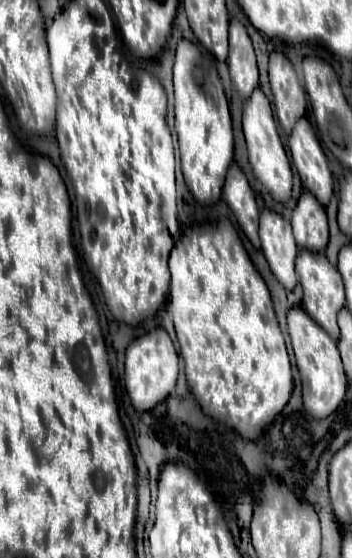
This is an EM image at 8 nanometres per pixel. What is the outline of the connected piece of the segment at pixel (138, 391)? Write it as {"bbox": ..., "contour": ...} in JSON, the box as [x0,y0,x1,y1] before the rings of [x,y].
{"bbox":[125,326,179,410],"contour":[[[157,326],[155,330],[135,338],[127,346],[125,354],[125,386],[131,396],[131,402],[137,410],[151,410],[157,402],[165,400],[173,390],[177,382],[177,372],[179,372],[179,360],[175,346],[167,334],[165,328]]]}

